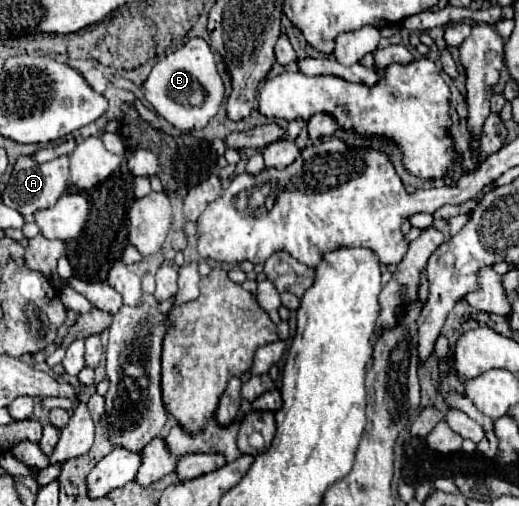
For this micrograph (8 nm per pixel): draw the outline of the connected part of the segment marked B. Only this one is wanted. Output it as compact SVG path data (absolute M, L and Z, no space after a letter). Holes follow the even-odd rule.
M192 37L174 53L162 57L150 71L148 79L142 85L144 97L156 109L160 117L172 123L180 131L196 131L208 125L208 121L218 113L224 97L226 87L218 73L214 53L210 45L202 37ZM202 87L202 97L200 97Z

